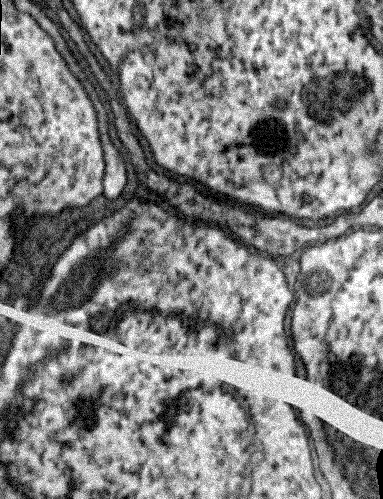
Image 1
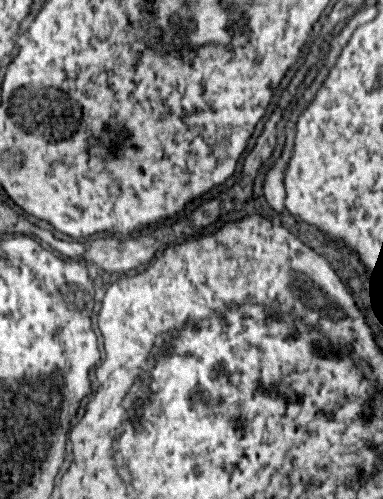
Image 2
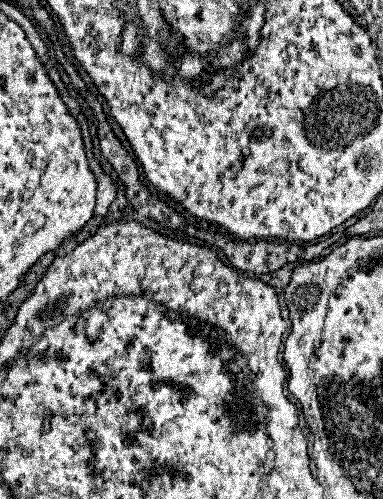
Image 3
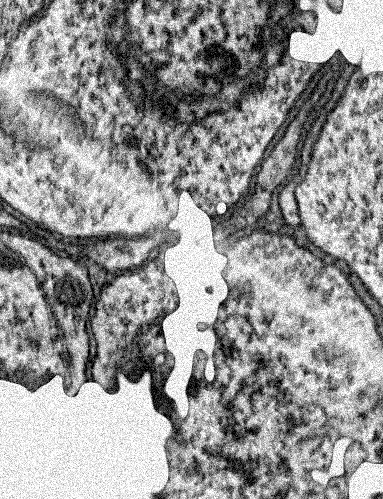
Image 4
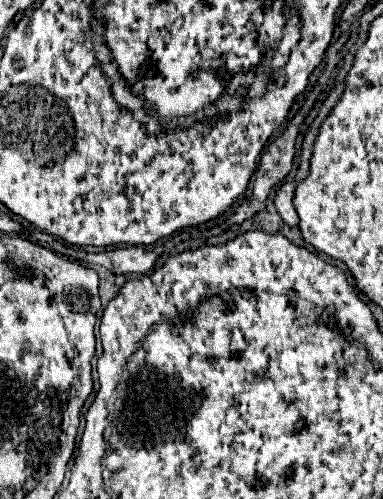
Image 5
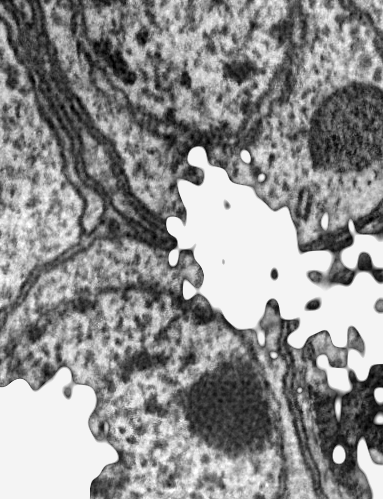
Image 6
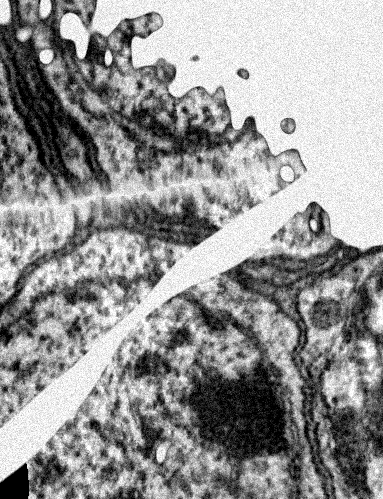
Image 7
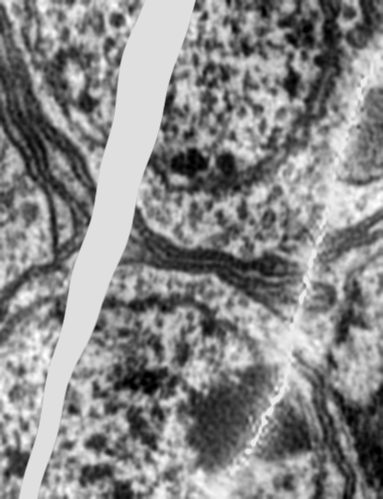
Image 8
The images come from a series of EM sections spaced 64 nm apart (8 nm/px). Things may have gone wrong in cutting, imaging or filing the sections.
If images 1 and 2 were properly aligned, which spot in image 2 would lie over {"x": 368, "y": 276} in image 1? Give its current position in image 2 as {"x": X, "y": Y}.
{"x": 18, "y": 288}

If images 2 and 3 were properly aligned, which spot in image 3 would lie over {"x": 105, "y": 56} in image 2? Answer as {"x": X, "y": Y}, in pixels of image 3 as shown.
{"x": 277, "y": 56}

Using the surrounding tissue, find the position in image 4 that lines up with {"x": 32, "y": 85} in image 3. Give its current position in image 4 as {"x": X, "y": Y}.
{"x": 357, "y": 91}

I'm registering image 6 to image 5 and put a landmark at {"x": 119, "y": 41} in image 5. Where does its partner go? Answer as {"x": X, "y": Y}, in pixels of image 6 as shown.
{"x": 263, "y": 41}

